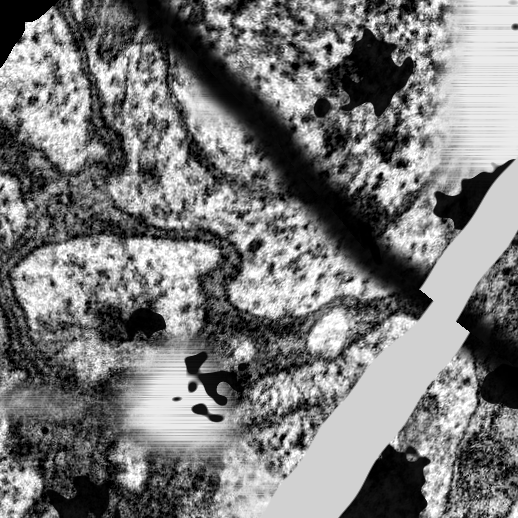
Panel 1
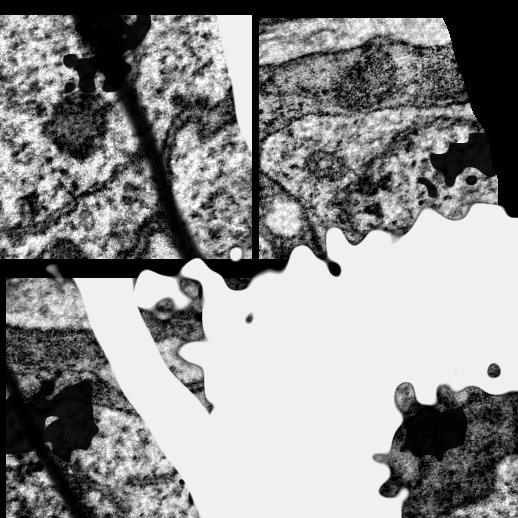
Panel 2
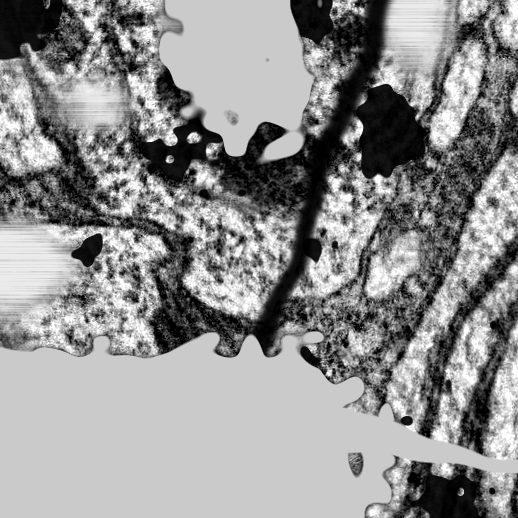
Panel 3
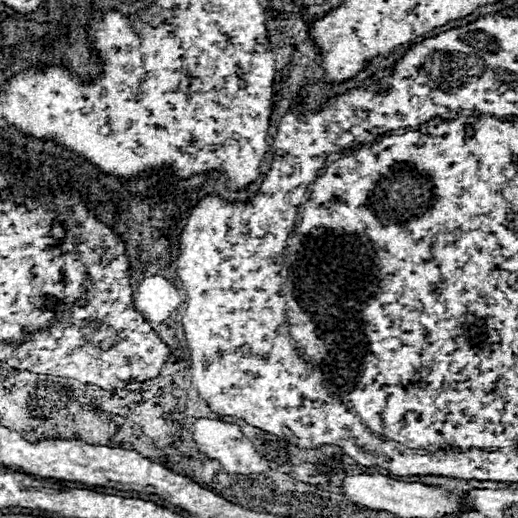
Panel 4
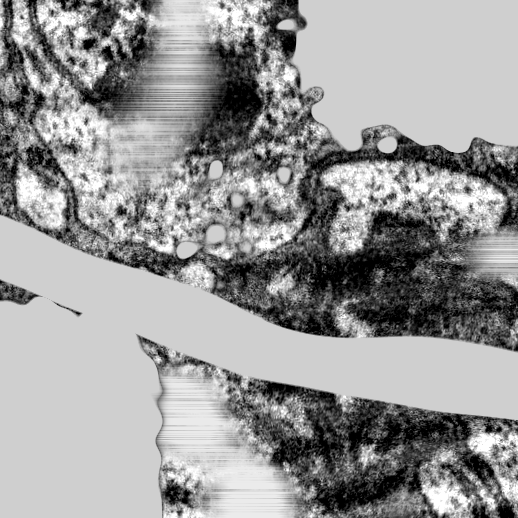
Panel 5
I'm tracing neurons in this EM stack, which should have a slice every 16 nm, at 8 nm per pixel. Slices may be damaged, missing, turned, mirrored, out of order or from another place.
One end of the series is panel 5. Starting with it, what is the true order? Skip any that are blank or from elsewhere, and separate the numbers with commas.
5, 1, 2, 3, 4

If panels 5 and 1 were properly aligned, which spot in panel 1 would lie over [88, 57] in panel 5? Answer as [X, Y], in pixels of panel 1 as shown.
[399, 179]

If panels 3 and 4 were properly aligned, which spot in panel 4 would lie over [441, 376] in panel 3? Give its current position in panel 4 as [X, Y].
[134, 496]

